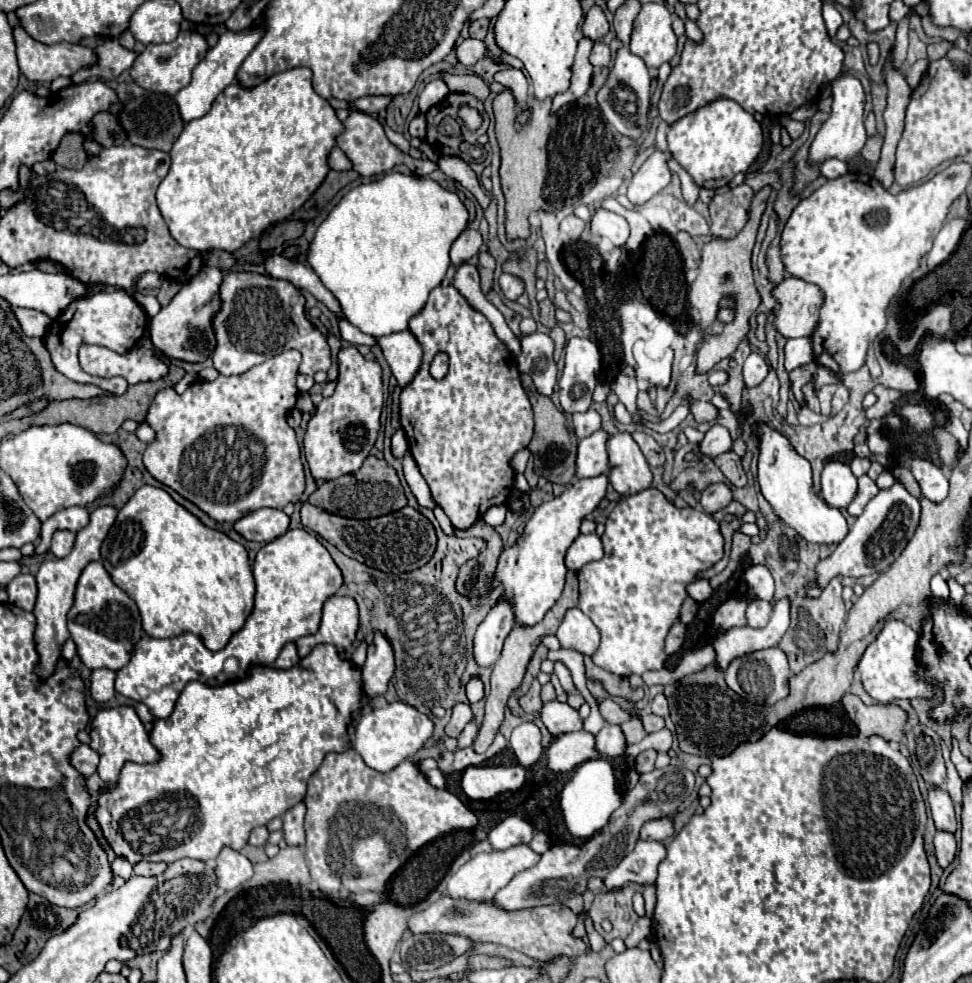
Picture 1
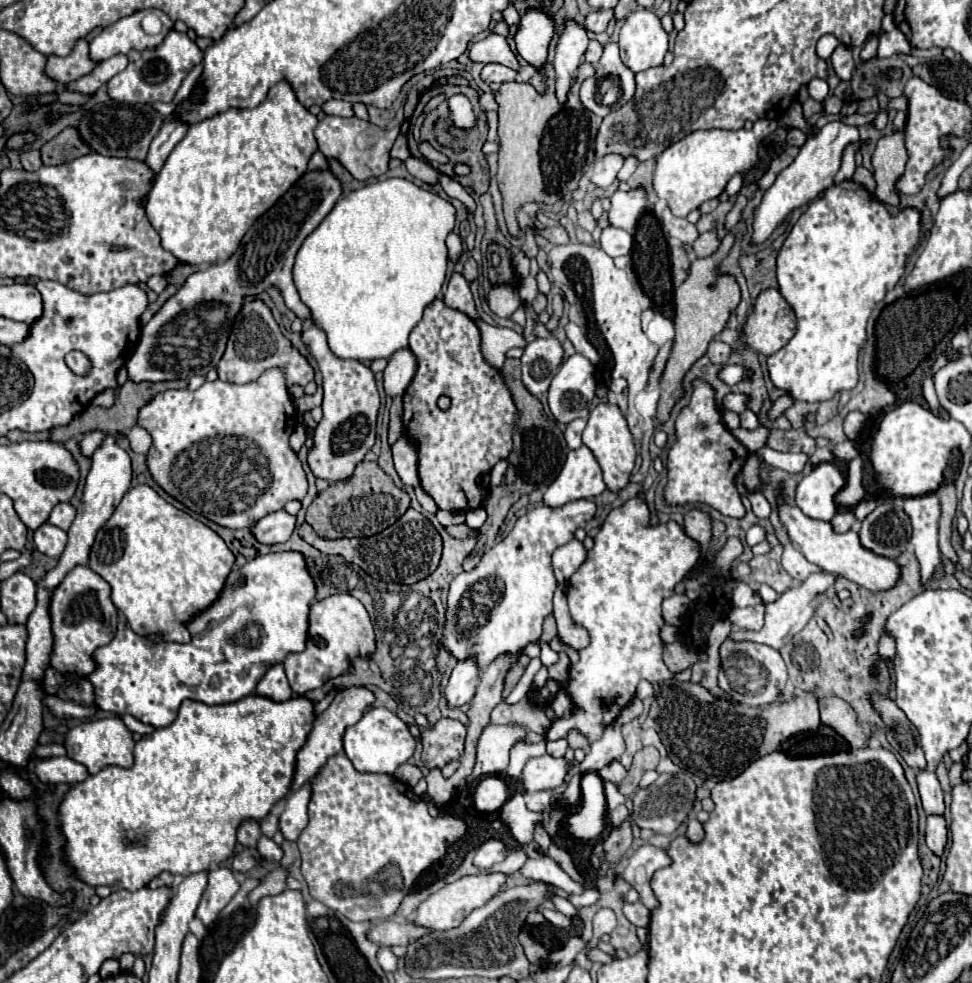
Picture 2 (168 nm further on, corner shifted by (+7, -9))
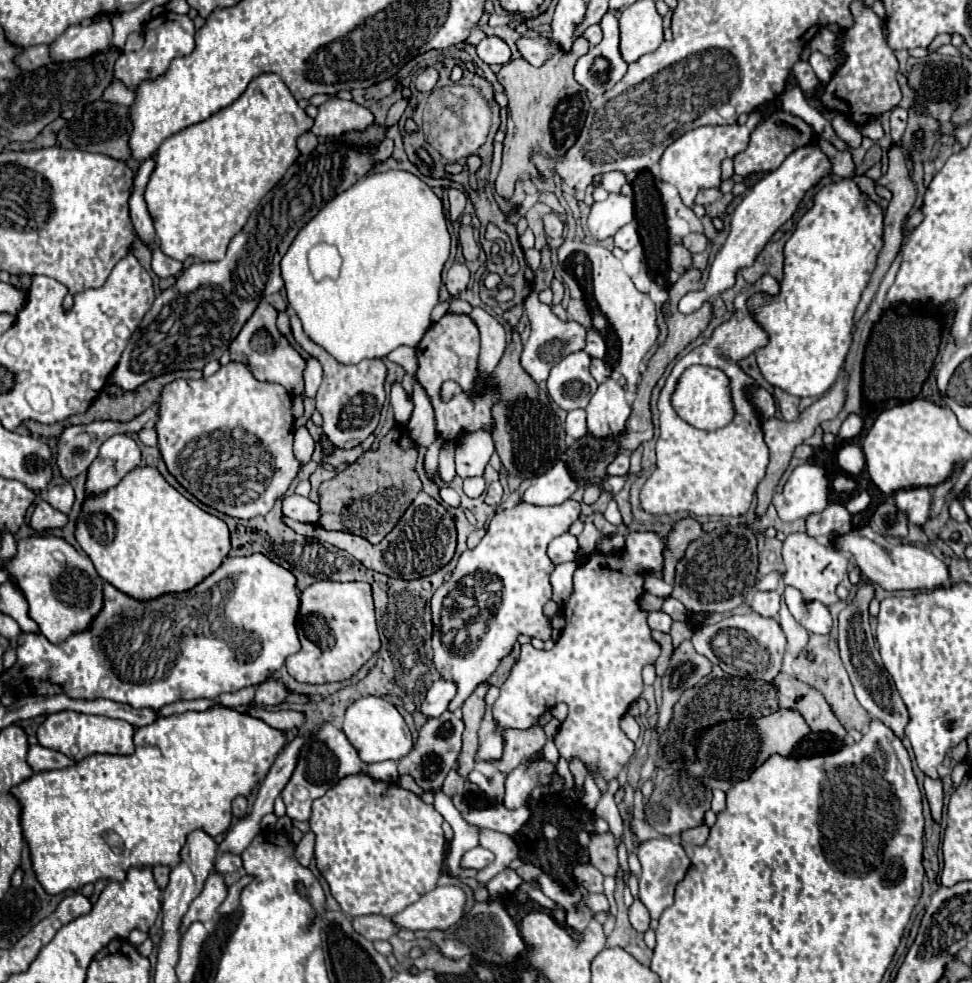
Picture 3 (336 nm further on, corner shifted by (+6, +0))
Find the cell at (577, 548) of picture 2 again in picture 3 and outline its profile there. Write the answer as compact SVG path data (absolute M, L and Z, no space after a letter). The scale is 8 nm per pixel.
M566 532L566 534L554 538L554 540L548 544L548 558L550 558L554 564L572 562L572 560L576 560L576 550L578 550L576 538Z

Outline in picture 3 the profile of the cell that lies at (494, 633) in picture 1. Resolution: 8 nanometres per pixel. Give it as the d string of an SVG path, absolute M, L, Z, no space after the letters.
M438 680L432 684L432 688L428 690L426 698L420 704L420 714L426 718L438 718L440 714L446 712L448 702L454 698L456 694L456 686L452 682L446 680Z

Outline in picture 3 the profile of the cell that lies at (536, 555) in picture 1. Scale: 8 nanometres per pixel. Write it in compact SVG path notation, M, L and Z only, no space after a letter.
M566 500L558 506L530 506L530 504L518 504L512 510L498 510L494 518L490 520L490 526L486 530L486 536L480 540L480 544L472 550L466 550L454 574L448 582L438 588L430 600L432 610L432 650L434 650L434 666L438 668L440 676L444 680L450 680L456 684L456 696L450 700L448 710L456 712L464 700L474 692L478 684L484 684L494 670L498 668L500 660L510 654L512 644L520 634L536 636L540 640L550 638L550 622L542 612L542 606L552 598L552 586L550 586L550 572L554 570L554 564L550 562L546 554L546 546L552 538L564 534L572 522L580 518L580 504L576 500Z

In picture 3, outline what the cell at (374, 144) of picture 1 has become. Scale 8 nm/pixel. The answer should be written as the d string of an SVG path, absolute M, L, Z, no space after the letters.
M328 100L318 106L312 132L316 136L340 136L348 130L362 130L374 120L372 112L352 100Z

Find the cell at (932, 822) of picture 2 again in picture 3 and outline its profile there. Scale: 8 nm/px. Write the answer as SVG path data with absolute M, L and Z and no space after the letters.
M924 778L924 792L926 792L926 798L930 802L930 808L932 808L932 816L936 822L940 822L940 816L942 816L942 780L940 778Z

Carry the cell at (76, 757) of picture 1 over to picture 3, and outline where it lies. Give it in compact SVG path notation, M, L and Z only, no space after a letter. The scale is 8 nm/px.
M40 744L28 748L28 758L26 760L28 760L28 764L30 764L30 768L34 772L44 772L44 770L54 770L54 768L66 768L66 766L74 764L62 752L56 752L56 750L50 750L50 748L42 748Z

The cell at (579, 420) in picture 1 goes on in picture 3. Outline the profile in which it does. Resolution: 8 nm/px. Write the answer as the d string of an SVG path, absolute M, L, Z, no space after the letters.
M582 408L570 410L564 428L566 428L566 434L570 434L572 438L582 438L586 434L586 412Z

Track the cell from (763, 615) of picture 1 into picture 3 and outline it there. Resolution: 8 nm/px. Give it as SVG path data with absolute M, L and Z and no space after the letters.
M770 590L770 592L756 592L752 596L752 602L750 602L750 608L760 612L762 616L776 616L778 610L780 610L780 592L776 590Z

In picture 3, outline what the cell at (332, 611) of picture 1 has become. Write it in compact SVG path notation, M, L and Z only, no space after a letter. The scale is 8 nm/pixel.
M318 580L300 592L296 630L302 650L288 656L288 674L298 682L326 684L350 680L380 648L372 586L368 582Z

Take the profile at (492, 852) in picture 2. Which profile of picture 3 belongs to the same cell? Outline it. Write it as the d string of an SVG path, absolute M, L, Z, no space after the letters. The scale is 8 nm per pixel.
M476 846L472 850L468 850L464 856L462 856L462 862L460 866L462 868L472 868L472 870L482 870L484 866L488 866L490 862L494 860L494 854L482 846Z

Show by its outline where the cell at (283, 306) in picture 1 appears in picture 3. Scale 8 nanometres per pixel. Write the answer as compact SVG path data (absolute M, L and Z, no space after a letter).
M260 302L260 306L256 308L256 312L252 314L252 318L244 324L244 328L240 330L240 334L230 344L230 356L236 362L244 362L258 380L280 384L292 396L296 396L296 394L302 394L304 392L302 372L304 372L304 364L306 362L288 344L288 340L278 332L278 328L276 328L276 316L278 316L278 312L270 304Z

